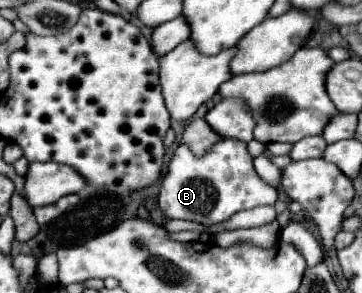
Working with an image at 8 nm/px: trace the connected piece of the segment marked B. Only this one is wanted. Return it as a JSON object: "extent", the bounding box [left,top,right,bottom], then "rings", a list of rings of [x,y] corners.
{"extent":[158,139,278,225],"rings":[[[222,139],[214,143],[202,157],[192,155],[186,145],[180,145],[162,177],[158,203],[170,219],[186,219],[202,225],[222,223],[242,209],[254,209],[258,205],[274,205],[278,191],[260,179],[254,171],[252,155],[246,143],[234,139]]]}

